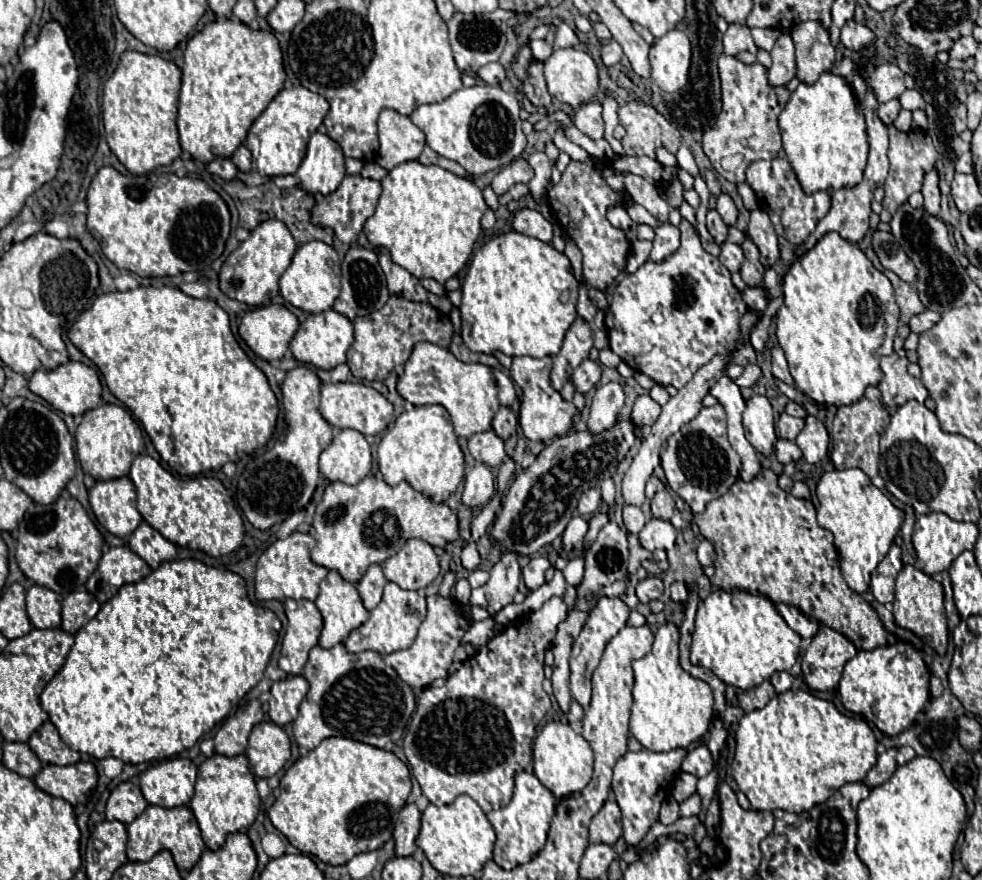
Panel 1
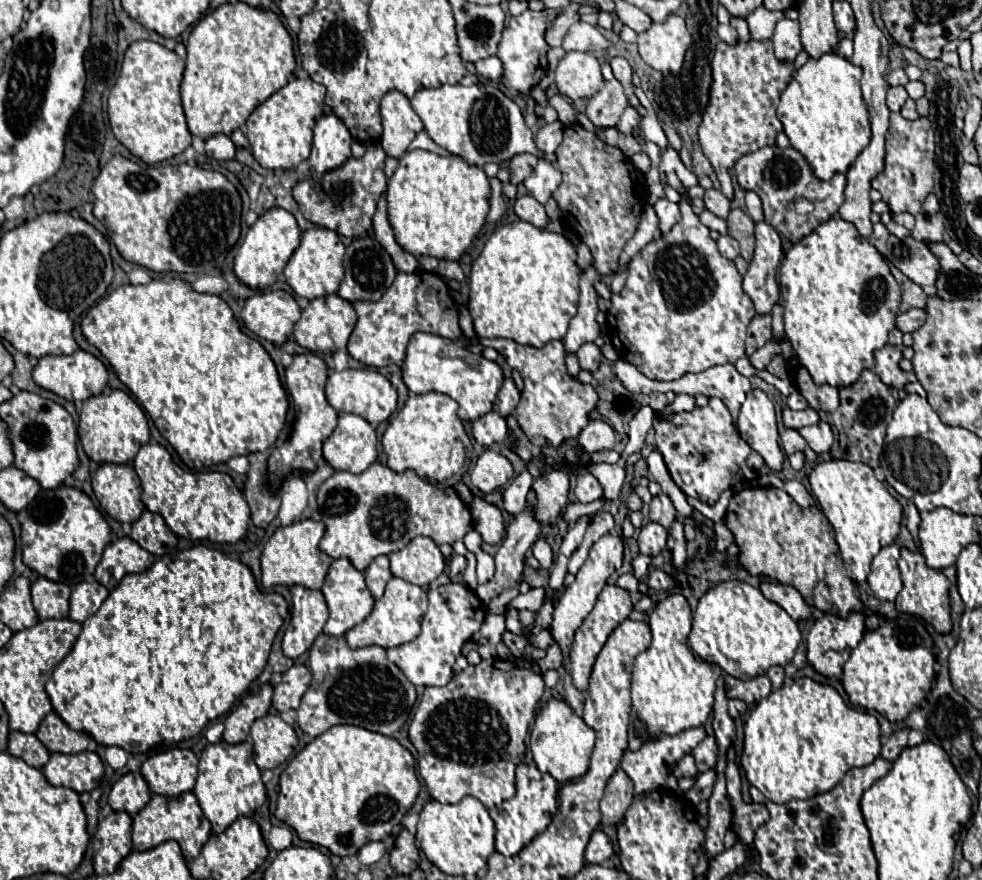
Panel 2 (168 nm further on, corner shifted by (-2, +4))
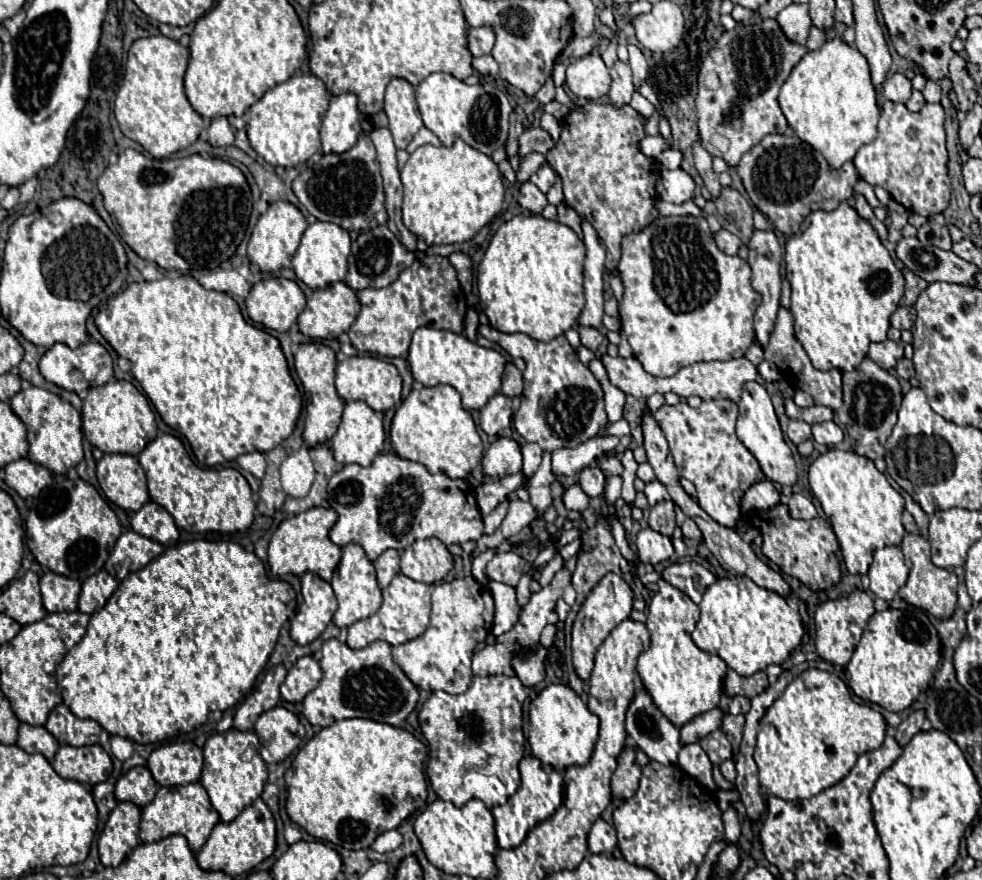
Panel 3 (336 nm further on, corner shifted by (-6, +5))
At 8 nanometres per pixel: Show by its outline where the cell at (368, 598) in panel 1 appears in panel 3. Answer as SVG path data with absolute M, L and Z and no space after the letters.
M385 550L373 564L375 564L375 570L377 570L379 588L385 590L389 586L391 578L395 574L399 574L399 552L397 550Z

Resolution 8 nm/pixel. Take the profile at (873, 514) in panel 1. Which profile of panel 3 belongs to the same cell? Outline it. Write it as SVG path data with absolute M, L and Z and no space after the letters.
M833 448L811 462L809 484L837 534L843 562L851 574L867 574L877 548L901 544L905 536L901 524L901 514L905 510L903 496L869 458Z

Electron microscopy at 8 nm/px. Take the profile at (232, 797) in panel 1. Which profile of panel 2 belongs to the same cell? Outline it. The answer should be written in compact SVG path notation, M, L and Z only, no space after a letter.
M219 741L213 745L207 745L201 753L198 764L197 783L193 793L199 799L199 805L205 813L205 817L213 825L213 833L223 833L237 817L253 813L257 807L261 807L267 799L265 785L261 781L261 771L253 761L253 743L243 741L237 745L231 745L227 741Z

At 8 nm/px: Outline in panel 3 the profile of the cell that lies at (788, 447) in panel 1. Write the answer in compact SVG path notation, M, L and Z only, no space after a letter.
M791 420L789 428L787 428L787 436L797 446L797 444L801 444L805 440L811 440L811 426L807 422L803 422L803 420Z

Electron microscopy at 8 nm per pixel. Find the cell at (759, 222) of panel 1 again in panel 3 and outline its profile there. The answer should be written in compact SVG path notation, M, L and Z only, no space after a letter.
M755 230L753 238L749 242L749 266L751 266L751 284L761 294L763 302L755 312L755 338L761 342L761 346L767 344L769 334L773 330L777 310L779 310L779 298L781 298L781 260L783 260L783 248L775 236L773 230Z

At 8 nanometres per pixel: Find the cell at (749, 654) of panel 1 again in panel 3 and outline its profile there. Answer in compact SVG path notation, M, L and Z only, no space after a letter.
M747 576L719 578L705 590L699 608L701 618L691 634L693 642L697 648L723 658L725 664L741 676L751 676L771 664L781 664L803 638L799 612L791 610L783 596L759 588Z

